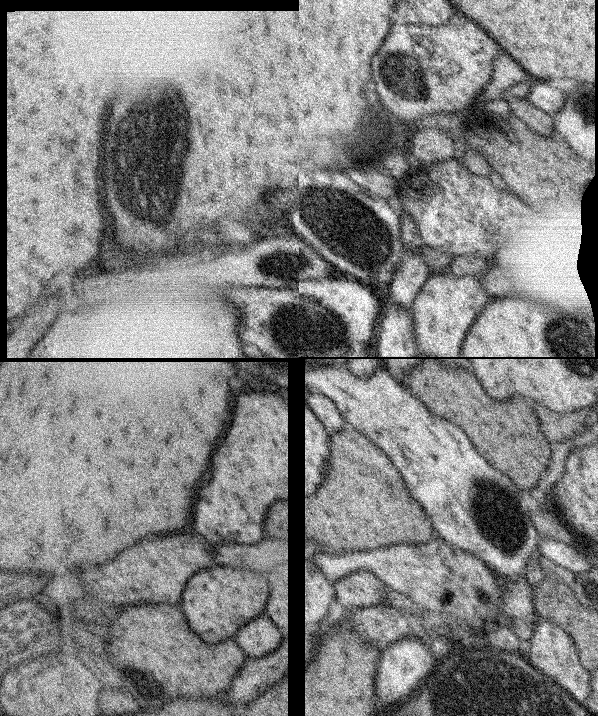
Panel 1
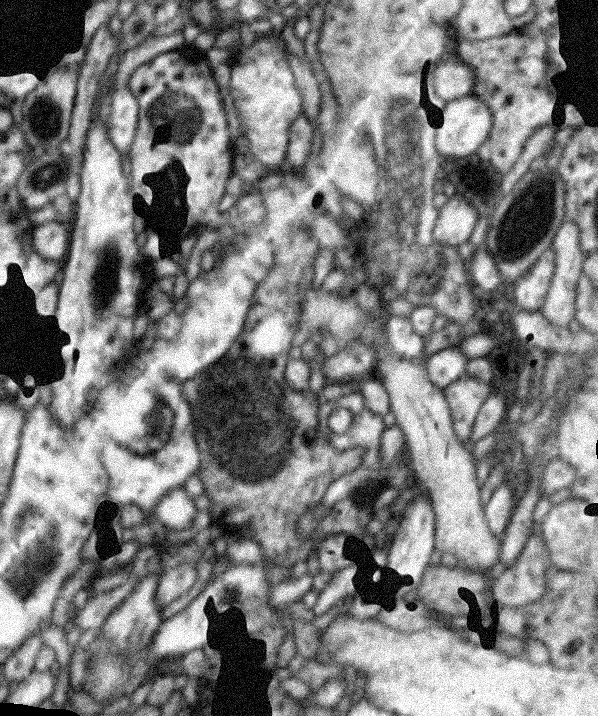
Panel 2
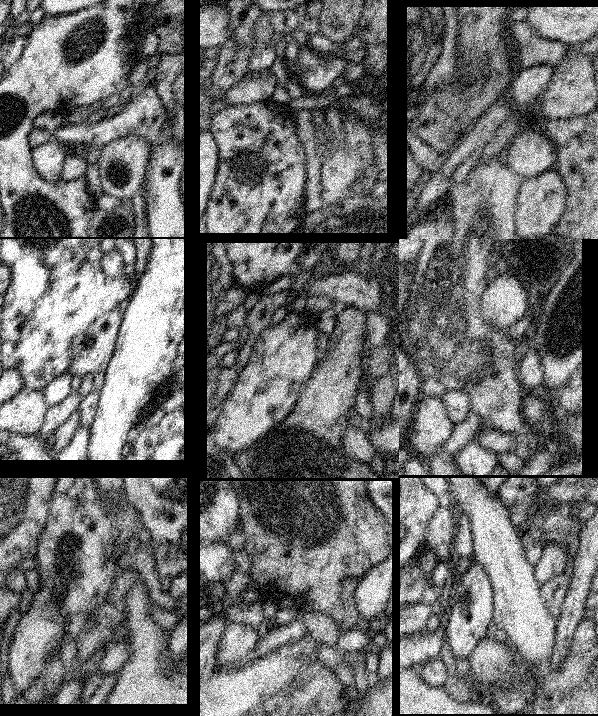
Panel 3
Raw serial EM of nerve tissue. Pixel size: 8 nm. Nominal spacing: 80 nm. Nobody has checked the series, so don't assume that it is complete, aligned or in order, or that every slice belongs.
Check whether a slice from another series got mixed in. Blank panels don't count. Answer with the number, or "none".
1

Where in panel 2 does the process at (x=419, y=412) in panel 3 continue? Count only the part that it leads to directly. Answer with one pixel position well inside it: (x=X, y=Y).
(x=404, y=341)

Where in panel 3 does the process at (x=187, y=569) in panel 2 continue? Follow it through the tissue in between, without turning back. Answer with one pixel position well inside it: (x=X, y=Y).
(x=239, y=640)

